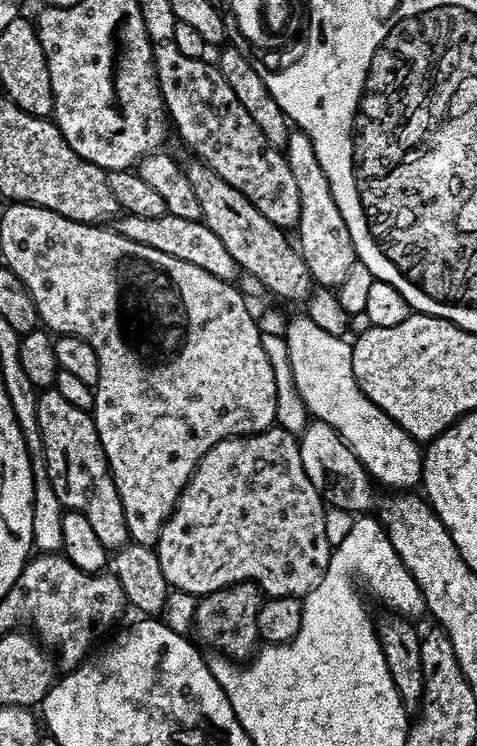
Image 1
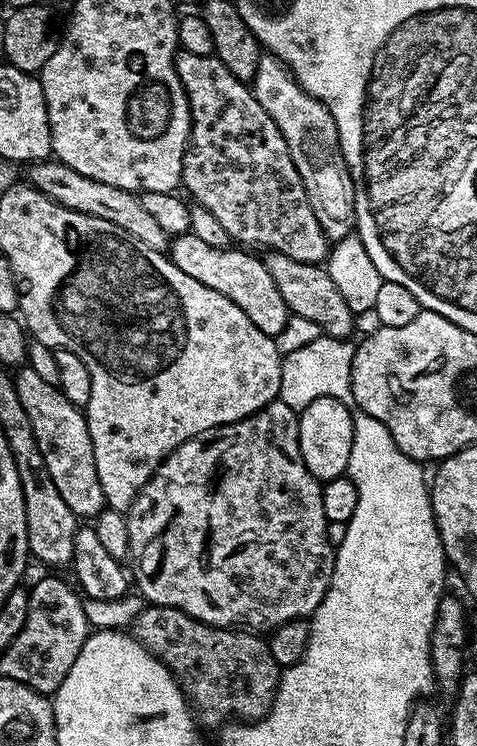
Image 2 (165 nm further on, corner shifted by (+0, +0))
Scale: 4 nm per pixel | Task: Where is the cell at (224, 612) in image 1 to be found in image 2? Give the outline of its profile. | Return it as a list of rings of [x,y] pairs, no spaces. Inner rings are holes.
[[[161,604],[144,607],[130,632],[171,670],[205,729],[216,730],[229,722],[263,720],[272,709],[282,669],[274,662],[263,635],[235,627],[212,628],[182,610]]]

